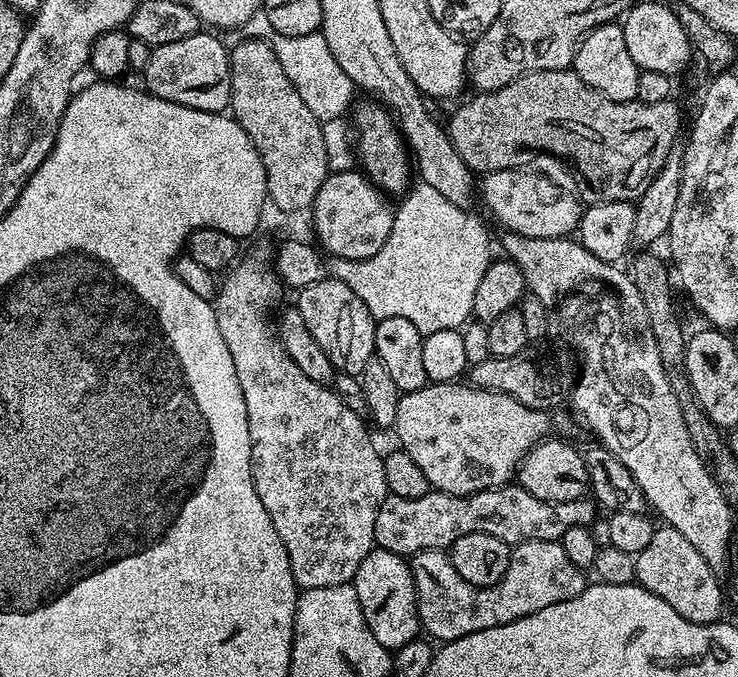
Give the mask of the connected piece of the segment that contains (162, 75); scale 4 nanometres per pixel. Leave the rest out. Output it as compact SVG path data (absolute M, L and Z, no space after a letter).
M201 30L182 42L166 42L152 48L142 65L143 87L166 102L190 106L207 112L223 113L232 98L230 52L211 31Z

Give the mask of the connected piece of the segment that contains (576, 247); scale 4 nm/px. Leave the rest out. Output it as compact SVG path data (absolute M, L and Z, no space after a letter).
M508 234L505 237L504 248L508 251L505 252L507 259L519 266L524 275L527 291L540 300L552 300L556 292L564 292L564 288L572 288L572 284L576 284L576 280L584 280L584 276L604 276L604 280L612 280L612 284L620 284L624 292L632 292L634 282L625 269L623 272L615 263L594 258L594 254L590 254L584 249L584 245L575 239L543 240L515 234Z

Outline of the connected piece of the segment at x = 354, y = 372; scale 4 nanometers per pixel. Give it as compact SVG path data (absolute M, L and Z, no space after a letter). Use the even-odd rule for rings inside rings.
M325 278L307 284L305 288L299 289L297 296L300 297L294 300L295 307L300 309L310 334L314 334L314 342L318 342L322 350L326 350L326 358L330 358L337 372L359 377L366 362L374 358L376 351L374 334L377 325L362 298L358 298L358 294L350 290L350 286L335 278Z

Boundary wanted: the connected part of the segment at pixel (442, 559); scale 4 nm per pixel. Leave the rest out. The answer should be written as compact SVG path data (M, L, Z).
M527 540L512 548L510 566L502 578L489 588L476 588L458 570L454 570L449 553L444 550L426 550L410 558L410 567L416 587L416 609L423 631L433 641L457 640L471 632L490 630L490 626L506 626L526 614L538 614L546 606L566 602L586 587L585 569L574 566L566 558L566 550L554 540Z

